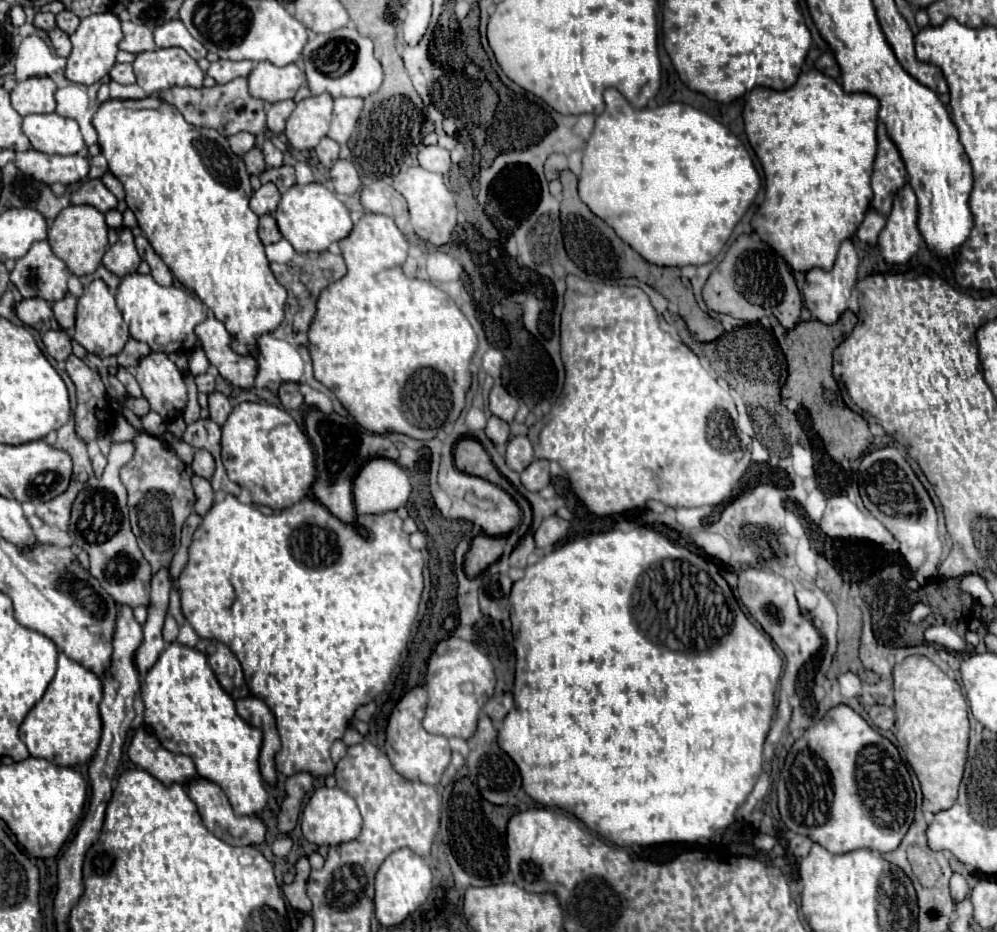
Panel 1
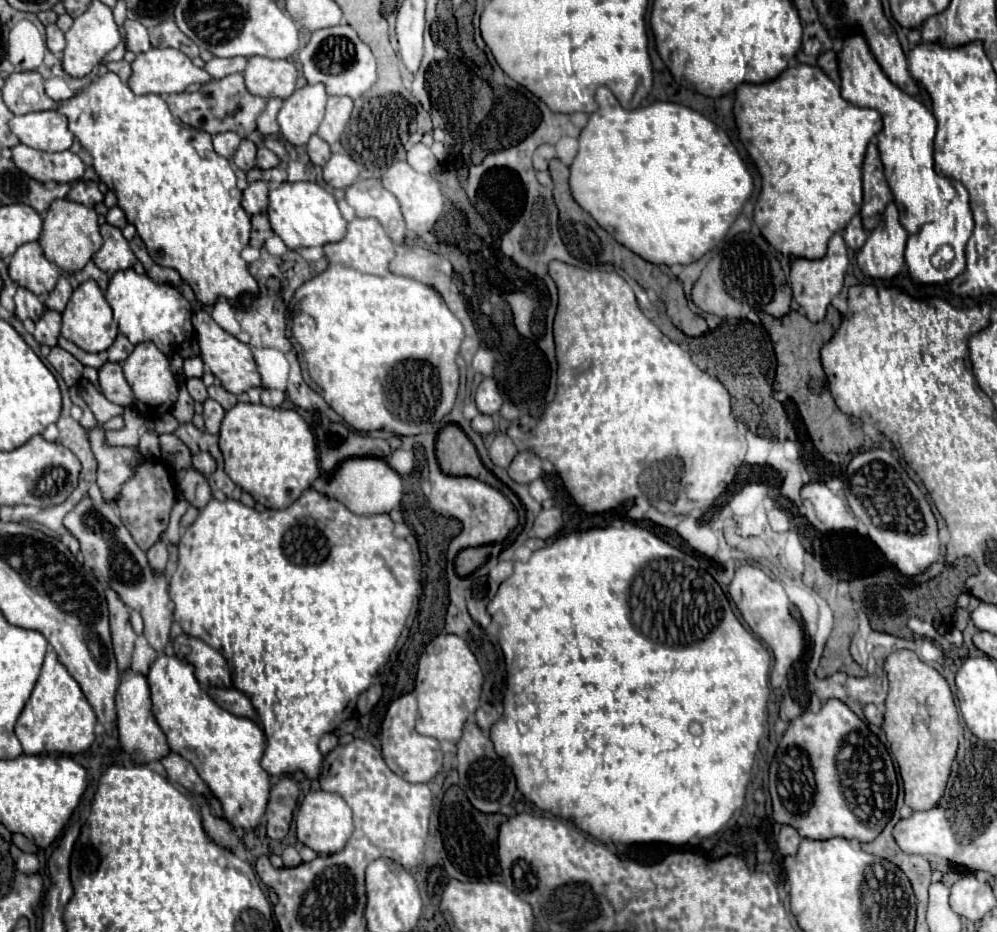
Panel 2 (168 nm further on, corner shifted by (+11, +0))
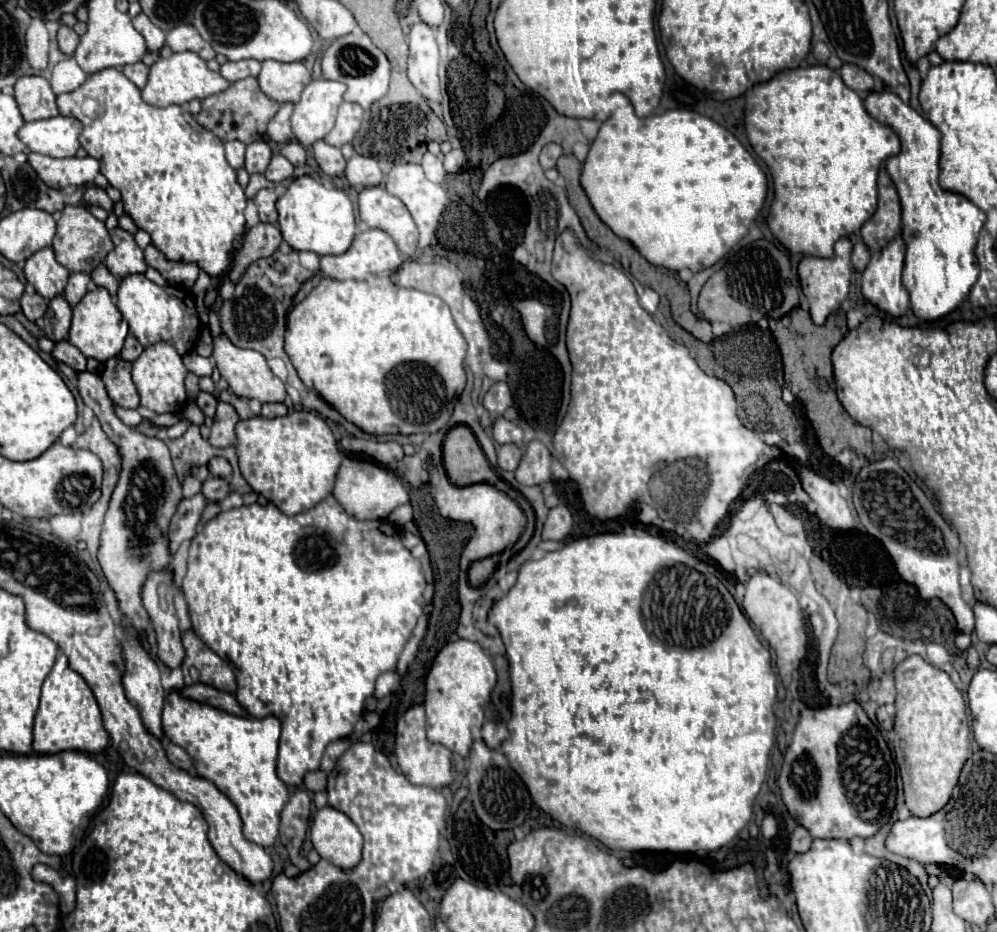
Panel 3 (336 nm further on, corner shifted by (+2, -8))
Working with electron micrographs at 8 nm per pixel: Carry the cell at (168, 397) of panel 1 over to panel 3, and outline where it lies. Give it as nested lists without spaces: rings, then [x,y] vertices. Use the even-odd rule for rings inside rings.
[[[156,342],[156,344],[144,348],[144,352],[132,364],[132,380],[134,380],[136,388],[138,388],[140,404],[154,410],[156,414],[164,414],[164,412],[180,414],[180,410],[182,410],[182,406],[186,402],[184,378],[186,378],[187,374],[188,370],[182,364],[180,354],[168,342]]]

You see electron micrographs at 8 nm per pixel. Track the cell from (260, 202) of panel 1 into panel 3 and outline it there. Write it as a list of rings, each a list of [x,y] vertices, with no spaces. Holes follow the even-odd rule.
[[[260,190],[256,196],[254,196],[254,202],[258,206],[258,212],[260,212],[260,220],[262,222],[270,222],[270,224],[276,224],[278,220],[278,212],[276,212],[276,192],[274,190]]]

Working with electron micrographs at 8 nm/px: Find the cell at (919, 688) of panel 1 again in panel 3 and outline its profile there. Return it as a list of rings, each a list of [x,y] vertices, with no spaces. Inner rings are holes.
[[[920,656],[904,658],[896,670],[894,758],[904,784],[904,800],[912,816],[932,816],[952,796],[960,770],[970,756],[966,704],[950,676]]]

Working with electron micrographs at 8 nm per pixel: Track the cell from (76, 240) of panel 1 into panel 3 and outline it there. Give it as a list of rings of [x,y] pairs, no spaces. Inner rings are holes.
[[[66,206],[62,210],[62,216],[58,218],[58,232],[54,236],[52,248],[54,248],[56,260],[62,266],[66,266],[70,272],[92,272],[114,248],[114,244],[110,240],[110,234],[104,222],[96,220],[84,206]]]

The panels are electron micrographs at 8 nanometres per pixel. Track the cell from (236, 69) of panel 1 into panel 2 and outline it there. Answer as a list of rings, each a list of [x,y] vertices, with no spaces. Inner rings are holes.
[[[237,56],[237,58],[211,58],[207,64],[205,64],[205,72],[219,80],[219,78],[225,78],[229,74],[237,74],[237,72],[243,72],[245,70],[245,64],[247,60],[243,56]]]

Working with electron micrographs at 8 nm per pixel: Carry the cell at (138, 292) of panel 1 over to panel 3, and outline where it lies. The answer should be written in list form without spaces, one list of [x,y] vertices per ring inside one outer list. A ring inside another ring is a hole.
[[[144,274],[126,276],[120,282],[118,310],[122,312],[122,316],[130,326],[130,332],[138,338],[142,346],[168,342],[178,350],[178,354],[186,354],[198,338],[200,318],[198,318],[192,294],[178,286],[158,286],[152,280],[148,280]]]

